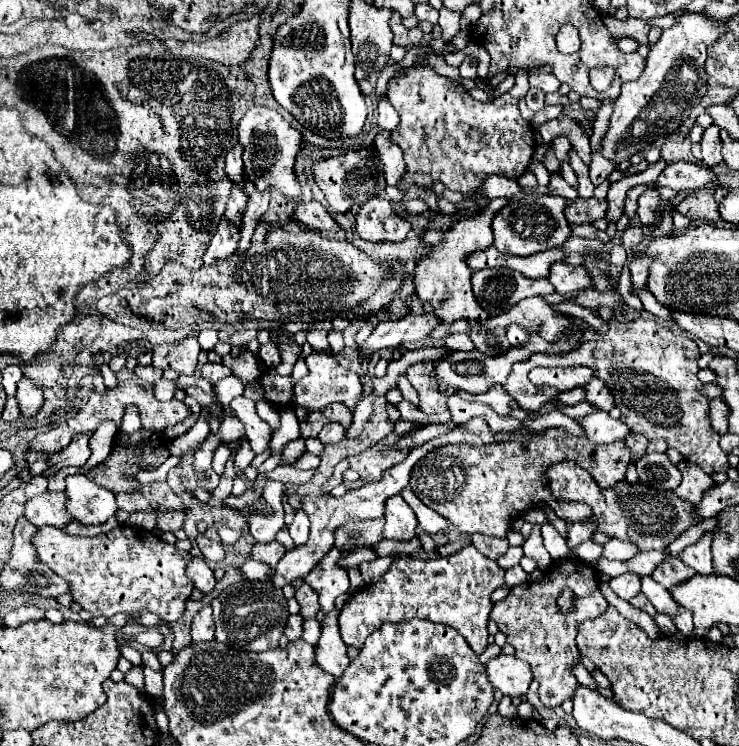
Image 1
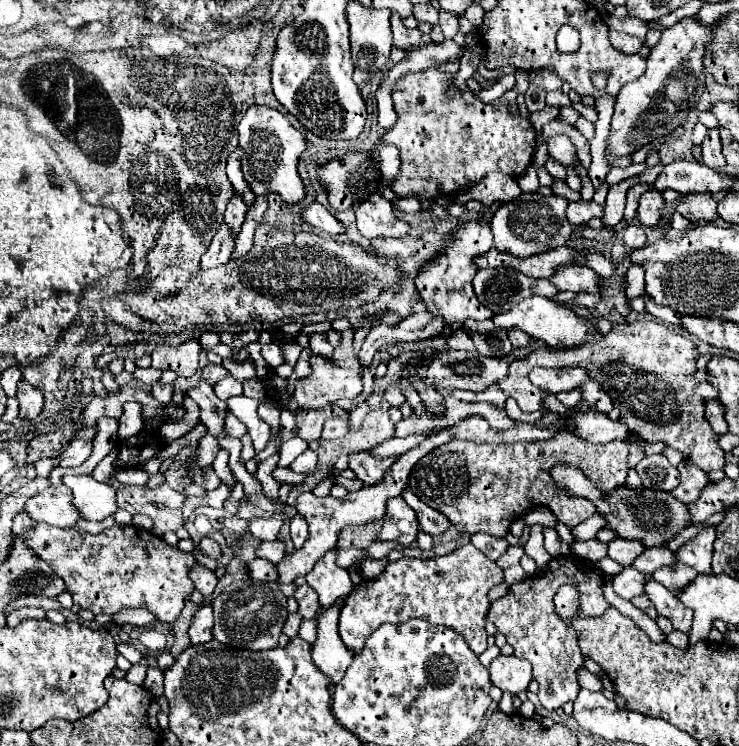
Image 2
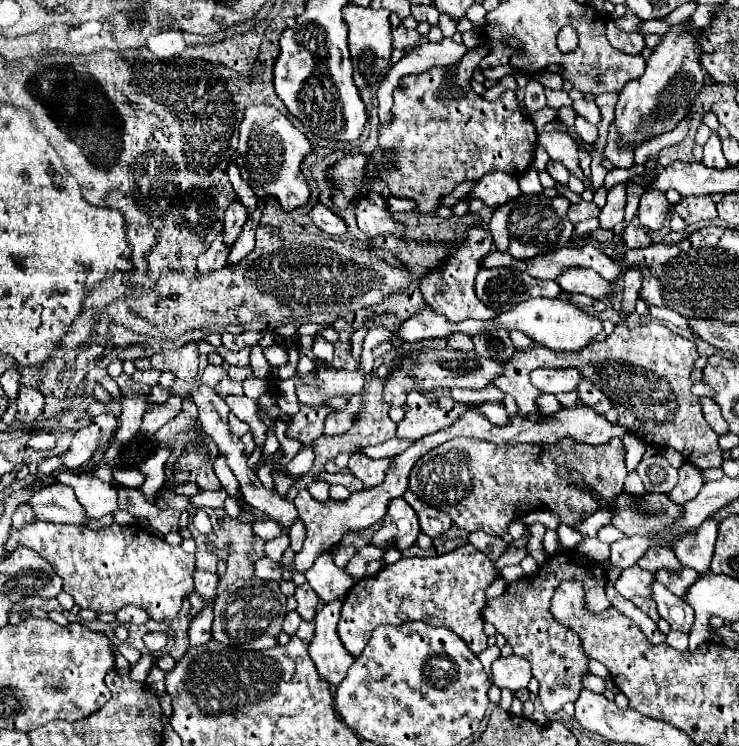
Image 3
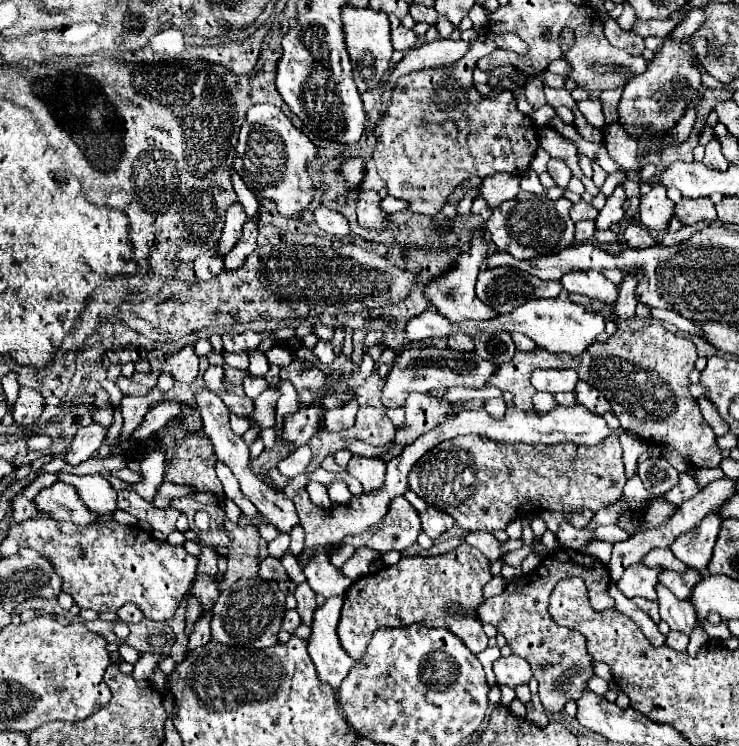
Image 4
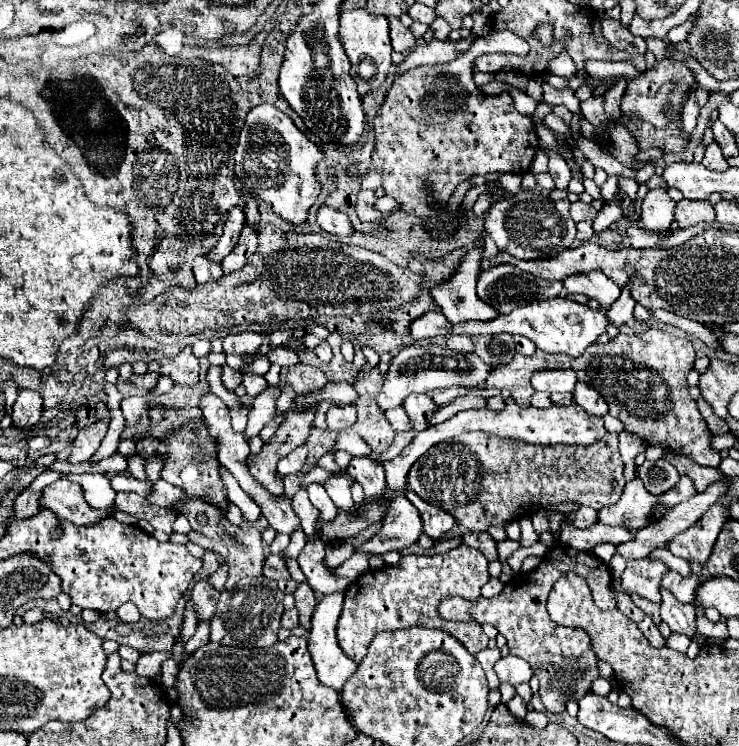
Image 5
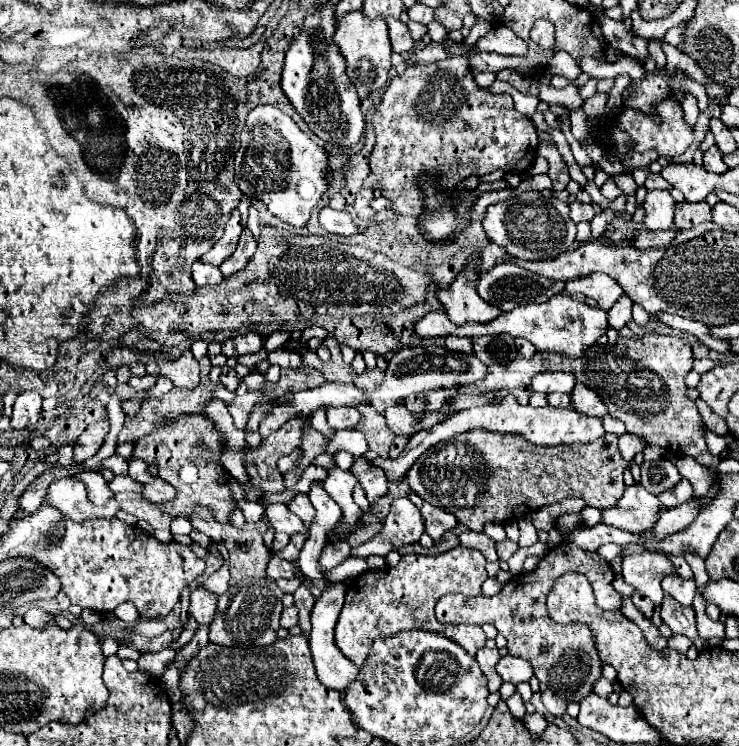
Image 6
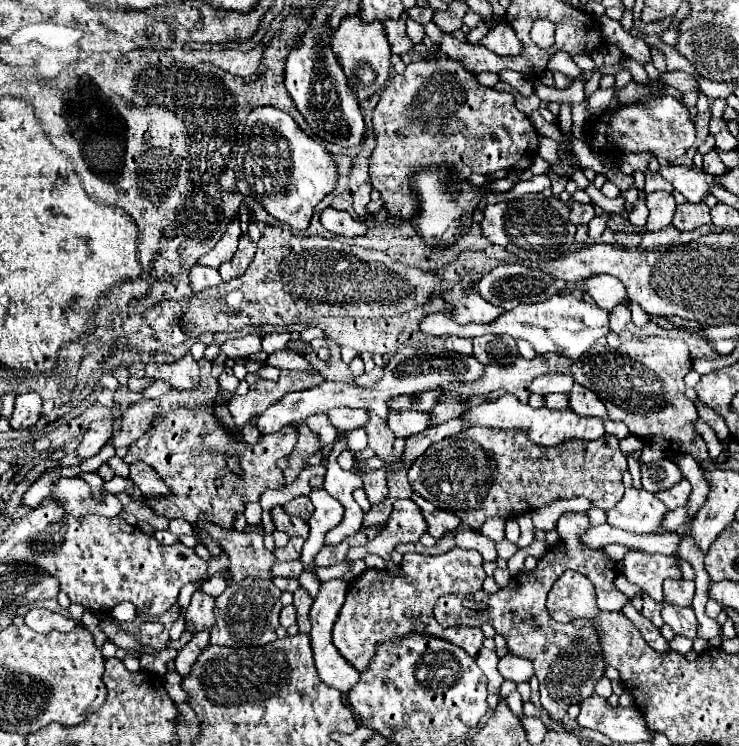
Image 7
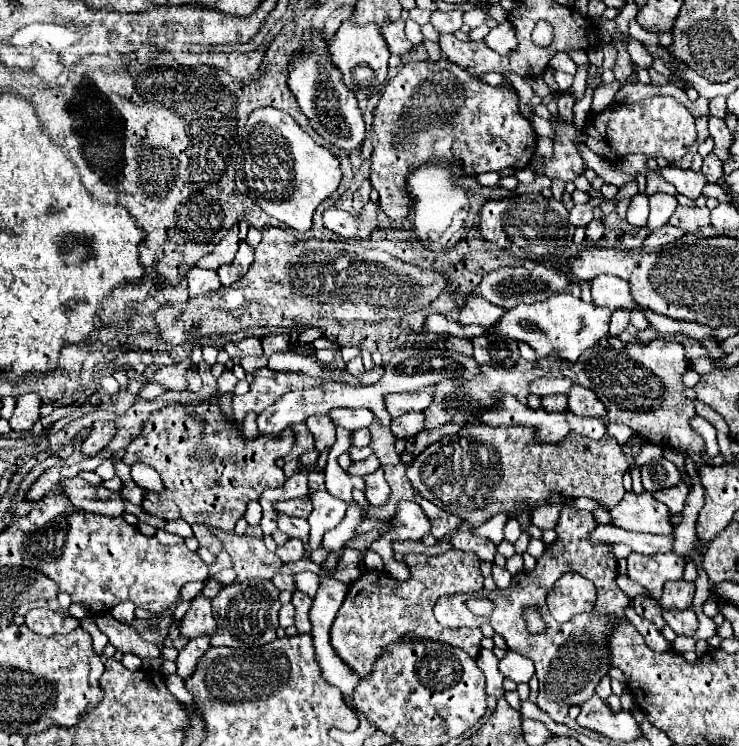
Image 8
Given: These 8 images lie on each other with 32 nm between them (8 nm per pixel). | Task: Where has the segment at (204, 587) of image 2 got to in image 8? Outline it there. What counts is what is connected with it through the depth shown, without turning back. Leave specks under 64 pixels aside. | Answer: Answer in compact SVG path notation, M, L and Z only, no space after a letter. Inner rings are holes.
M198 594L192 600L190 610L180 620L180 636L196 638L196 636L212 636L216 632L216 620L212 618L212 602Z

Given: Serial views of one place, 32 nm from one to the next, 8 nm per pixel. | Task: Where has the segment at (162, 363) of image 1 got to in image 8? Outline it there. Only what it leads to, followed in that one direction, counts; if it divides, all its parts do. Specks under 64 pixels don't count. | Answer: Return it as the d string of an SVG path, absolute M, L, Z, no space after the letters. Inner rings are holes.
M190 358L172 364L172 366L156 366L150 364L144 372L144 376L148 378L148 382L158 382L162 384L166 390L186 390L188 382L186 382L186 370L190 366Z

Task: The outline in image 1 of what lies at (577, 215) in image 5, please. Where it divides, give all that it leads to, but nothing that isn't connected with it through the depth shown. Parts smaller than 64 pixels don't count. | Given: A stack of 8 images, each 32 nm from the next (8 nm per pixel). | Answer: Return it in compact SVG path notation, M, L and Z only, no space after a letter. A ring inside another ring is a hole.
M596 198L566 200L564 212L566 212L566 218L570 224L590 224L598 218L604 218L606 200L596 200Z

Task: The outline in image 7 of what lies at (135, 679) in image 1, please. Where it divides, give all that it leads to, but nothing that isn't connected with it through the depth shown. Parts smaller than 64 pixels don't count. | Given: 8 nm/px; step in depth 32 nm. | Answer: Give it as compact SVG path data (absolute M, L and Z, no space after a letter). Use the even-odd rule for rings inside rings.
M164 648L156 656L140 656L140 666L146 672L154 672L158 676L164 676L166 674L166 662L174 660L176 654L178 652L174 648Z

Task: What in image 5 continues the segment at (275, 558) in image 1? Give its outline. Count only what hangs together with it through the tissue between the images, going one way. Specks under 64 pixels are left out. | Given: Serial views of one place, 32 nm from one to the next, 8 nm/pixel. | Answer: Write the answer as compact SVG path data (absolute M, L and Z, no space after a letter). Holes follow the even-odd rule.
M276 534L274 542L270 544L270 552L272 554L282 554L288 544L290 544L290 536L288 534Z

